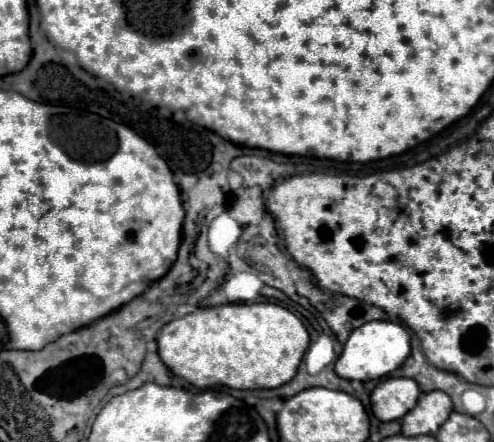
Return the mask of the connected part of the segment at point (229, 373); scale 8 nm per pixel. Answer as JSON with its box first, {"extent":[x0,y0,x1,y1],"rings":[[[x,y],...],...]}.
{"extent":[157,303,309,389],"rings":[[[245,303],[245,305],[217,305],[173,319],[161,327],[157,337],[157,353],[161,361],[177,375],[197,389],[227,385],[231,389],[275,389],[291,381],[309,347],[309,333],[299,317],[277,303]]]}

